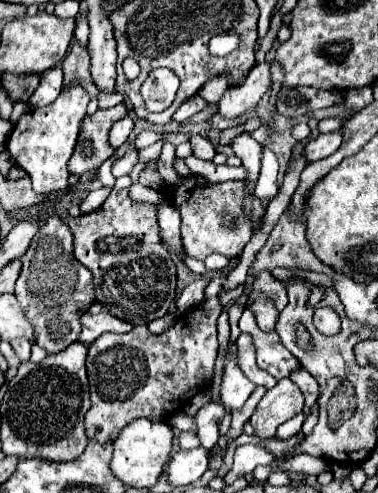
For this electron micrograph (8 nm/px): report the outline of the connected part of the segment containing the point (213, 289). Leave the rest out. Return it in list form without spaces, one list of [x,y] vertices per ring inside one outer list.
[[[224,273],[216,274],[205,289],[204,292],[205,297],[210,298],[210,297],[218,296],[222,290],[226,278],[227,275]]]

